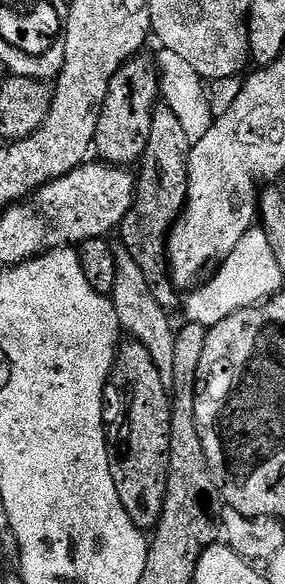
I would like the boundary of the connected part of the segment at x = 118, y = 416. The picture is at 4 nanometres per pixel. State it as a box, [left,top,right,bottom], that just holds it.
[105,342,171,530]

